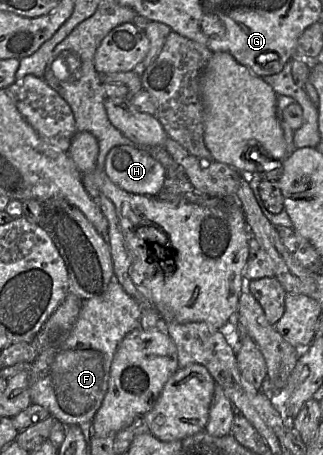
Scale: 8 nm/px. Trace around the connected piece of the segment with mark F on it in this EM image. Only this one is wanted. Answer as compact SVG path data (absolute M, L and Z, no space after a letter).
M115 275L101 296L83 300L67 338L42 351L29 365L32 404L48 410L64 425L91 422L109 387L114 355L124 337L141 325L142 307L118 283Z

